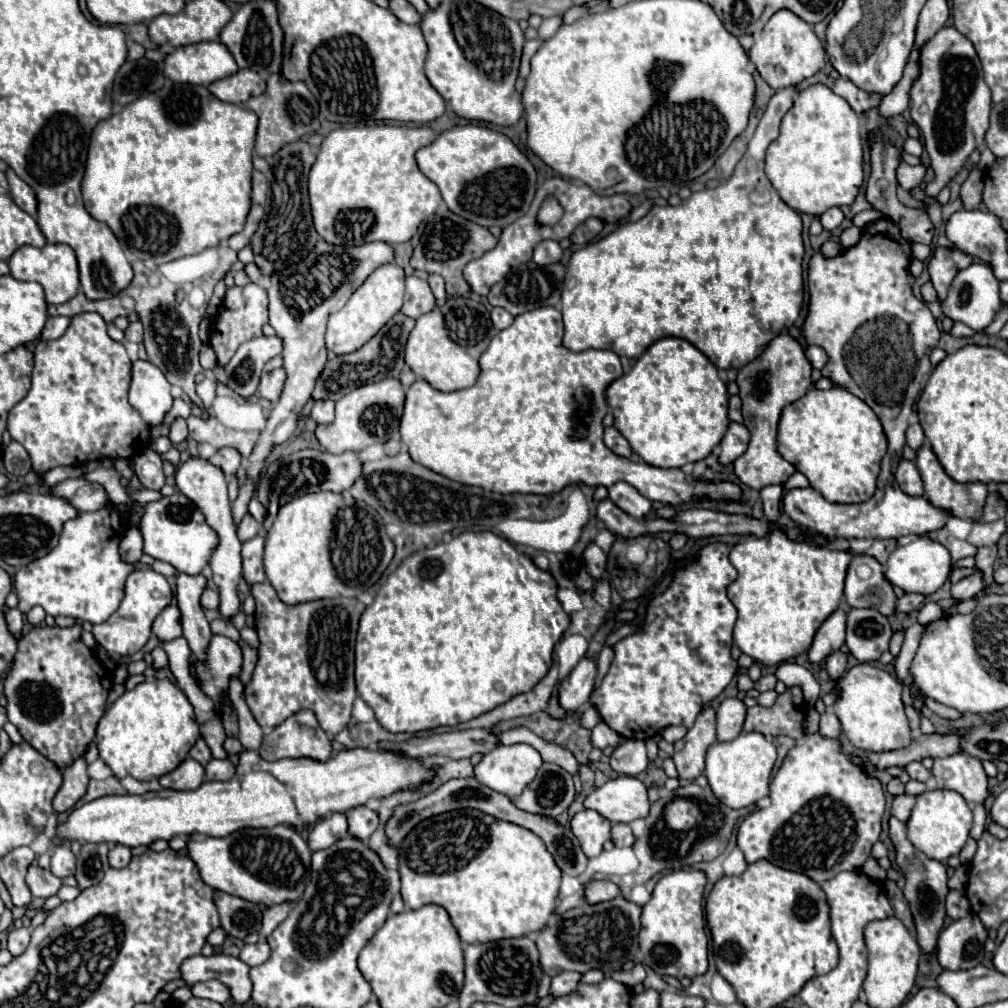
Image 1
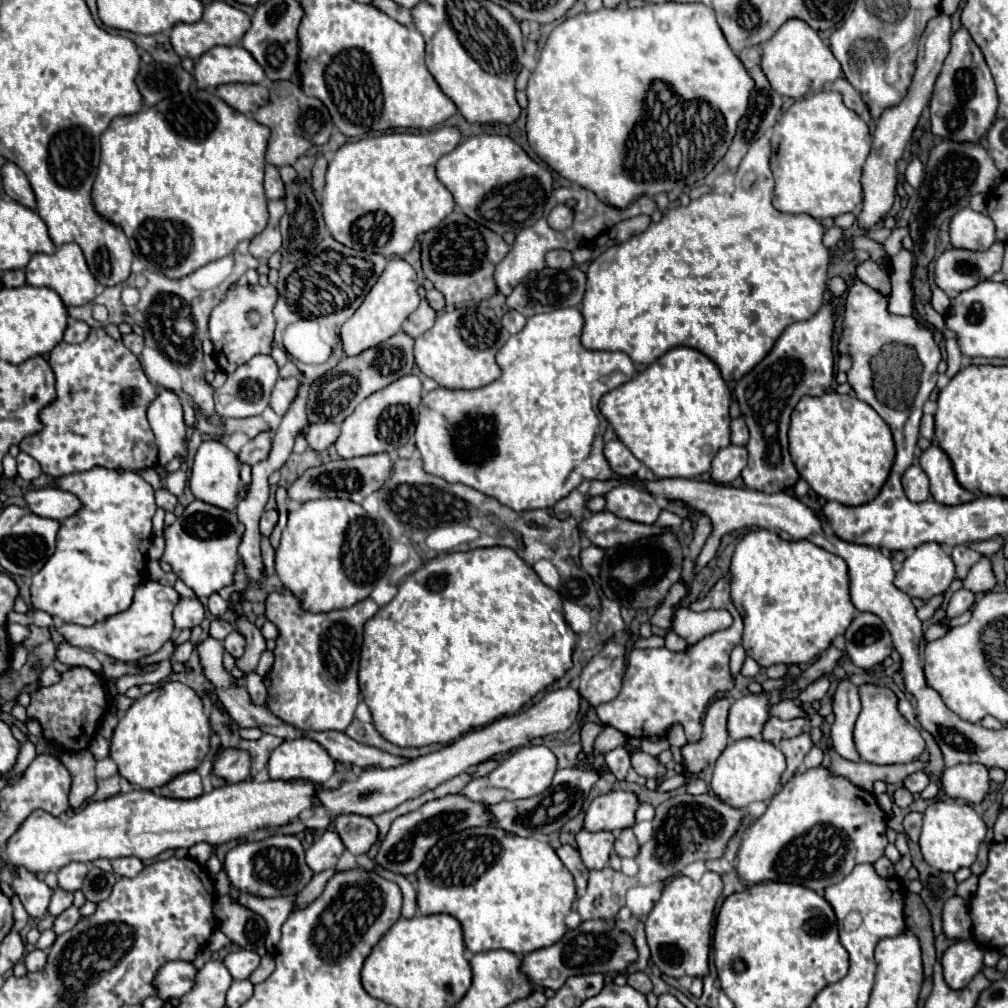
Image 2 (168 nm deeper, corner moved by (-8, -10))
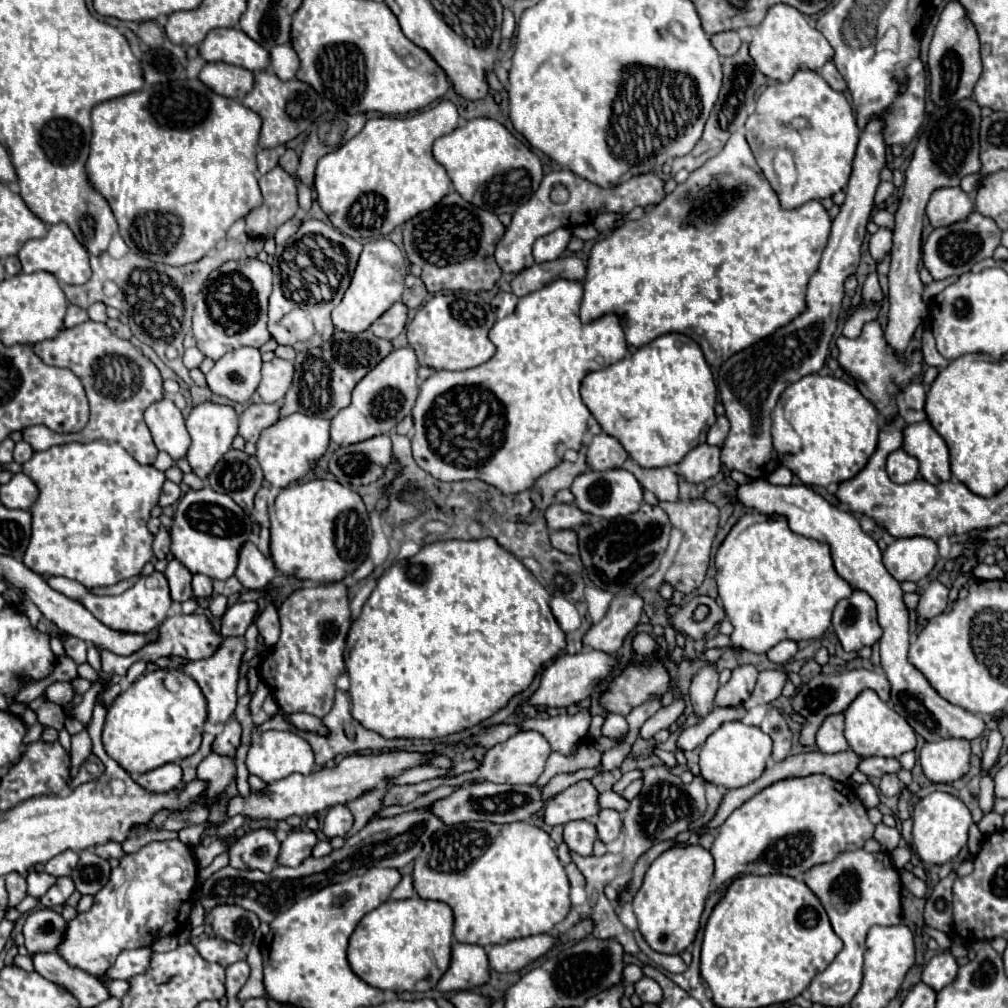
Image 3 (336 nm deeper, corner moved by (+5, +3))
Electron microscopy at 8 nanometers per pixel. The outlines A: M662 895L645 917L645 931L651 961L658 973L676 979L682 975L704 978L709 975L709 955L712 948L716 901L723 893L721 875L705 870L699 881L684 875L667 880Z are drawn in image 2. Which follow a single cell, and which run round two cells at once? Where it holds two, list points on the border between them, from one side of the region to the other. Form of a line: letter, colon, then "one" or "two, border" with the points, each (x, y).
A: one

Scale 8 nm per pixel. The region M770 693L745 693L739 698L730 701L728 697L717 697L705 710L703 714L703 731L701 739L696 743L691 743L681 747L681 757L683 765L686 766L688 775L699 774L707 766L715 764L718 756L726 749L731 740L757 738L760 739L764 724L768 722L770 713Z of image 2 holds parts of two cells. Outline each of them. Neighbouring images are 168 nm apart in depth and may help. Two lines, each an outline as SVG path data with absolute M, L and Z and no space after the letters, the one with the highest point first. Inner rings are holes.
M745 693L733 700L727 719L729 740L760 739L770 713L770 693Z
M717 697L703 714L701 739L681 747L683 765L688 775L699 774L707 766L715 764L718 756L729 745L727 719L732 701L728 697Z

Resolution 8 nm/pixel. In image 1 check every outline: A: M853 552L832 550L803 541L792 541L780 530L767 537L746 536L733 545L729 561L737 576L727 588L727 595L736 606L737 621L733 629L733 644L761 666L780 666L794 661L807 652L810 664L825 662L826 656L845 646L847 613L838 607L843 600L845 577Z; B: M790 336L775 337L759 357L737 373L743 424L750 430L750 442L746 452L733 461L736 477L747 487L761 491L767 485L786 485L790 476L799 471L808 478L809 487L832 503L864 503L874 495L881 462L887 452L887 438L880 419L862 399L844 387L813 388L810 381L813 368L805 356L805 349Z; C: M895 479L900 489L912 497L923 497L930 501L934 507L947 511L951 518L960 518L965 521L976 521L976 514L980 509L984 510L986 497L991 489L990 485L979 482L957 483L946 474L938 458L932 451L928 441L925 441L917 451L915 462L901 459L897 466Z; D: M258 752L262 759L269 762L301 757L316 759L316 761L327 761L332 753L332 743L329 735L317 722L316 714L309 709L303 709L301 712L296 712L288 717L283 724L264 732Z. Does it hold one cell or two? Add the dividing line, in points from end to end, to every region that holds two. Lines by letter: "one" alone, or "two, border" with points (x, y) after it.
A: two, border (838, 608), (819, 625), (811, 645), (806, 651)
B: two, border (811, 386), (802, 396), (791, 402), (781, 412), (776, 430), (777, 451), (797, 470)
C: two, border (915, 462), (915, 467), (923, 483), (924, 495)
D: one

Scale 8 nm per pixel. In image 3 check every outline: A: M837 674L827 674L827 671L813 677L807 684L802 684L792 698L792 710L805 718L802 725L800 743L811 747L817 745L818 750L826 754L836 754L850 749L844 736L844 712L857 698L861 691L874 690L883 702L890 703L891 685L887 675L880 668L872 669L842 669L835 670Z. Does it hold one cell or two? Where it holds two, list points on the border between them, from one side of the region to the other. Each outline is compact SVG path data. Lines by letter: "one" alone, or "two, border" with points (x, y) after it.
A: two, border (843, 713), (831, 713), (822, 720), (815, 730), (815, 744)

